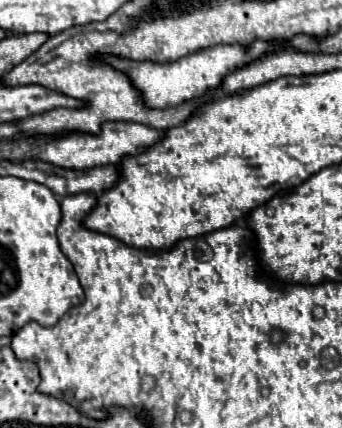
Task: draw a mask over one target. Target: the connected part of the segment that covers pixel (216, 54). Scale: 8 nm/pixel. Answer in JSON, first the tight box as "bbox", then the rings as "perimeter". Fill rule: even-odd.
{"bbox":[103,42,273,108],"perimeter":[[[255,42],[249,48],[239,48],[239,46],[211,46],[199,52],[193,52],[177,62],[169,62],[169,64],[155,64],[155,62],[131,62],[131,60],[123,60],[123,58],[113,58],[113,56],[103,56],[103,60],[107,60],[113,68],[125,72],[133,84],[141,90],[143,100],[149,108],[171,108],[171,106],[179,106],[187,100],[195,100],[199,96],[203,96],[209,90],[217,90],[221,86],[221,80],[233,72],[235,68],[239,68],[241,64],[247,64],[259,56],[263,56],[265,52],[273,50],[273,44],[267,42]]]}

